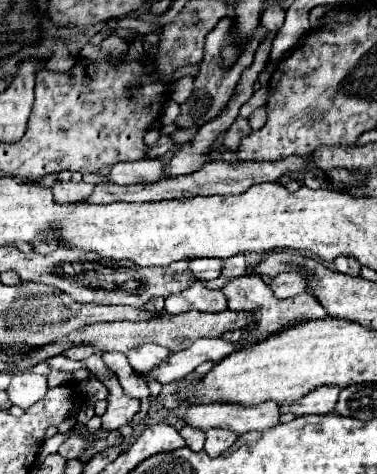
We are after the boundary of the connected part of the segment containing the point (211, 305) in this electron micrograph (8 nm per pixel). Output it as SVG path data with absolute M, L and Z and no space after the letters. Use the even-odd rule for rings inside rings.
M195 280L187 290L179 292L179 296L165 298L165 312L181 314L187 310L201 312L221 312L227 308L227 300L221 290L209 290L201 280Z

